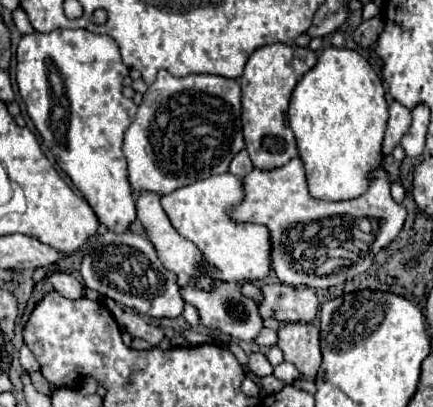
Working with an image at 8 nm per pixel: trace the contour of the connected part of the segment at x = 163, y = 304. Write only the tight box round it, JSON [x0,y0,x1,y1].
[82,231,184,319]

